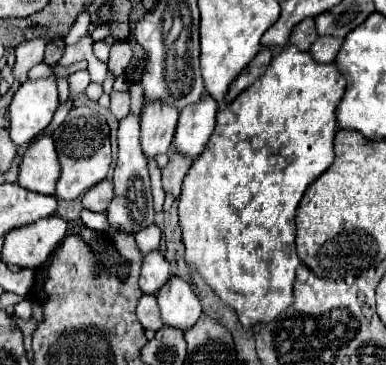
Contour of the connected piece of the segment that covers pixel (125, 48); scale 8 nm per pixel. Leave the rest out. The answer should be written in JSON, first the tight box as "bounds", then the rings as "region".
{"bounds":[109,41,131,77],"region":[[[117,41],[113,47],[111,47],[111,57],[109,57],[109,71],[119,77],[125,73],[127,65],[131,61],[131,47],[127,41]]]}

